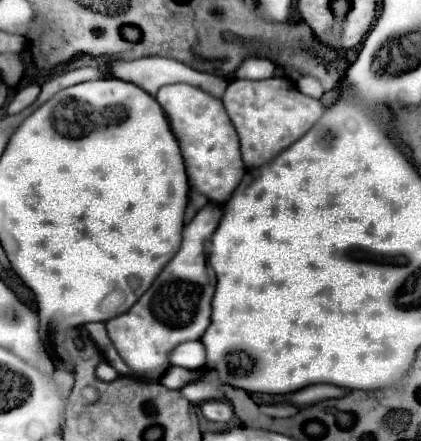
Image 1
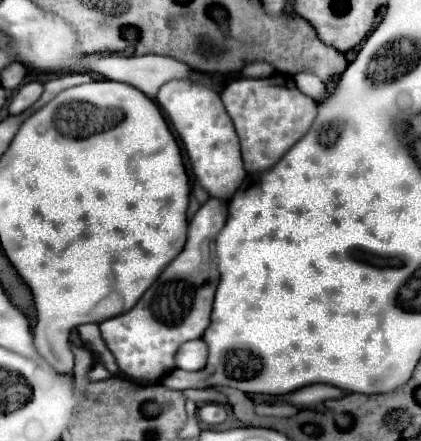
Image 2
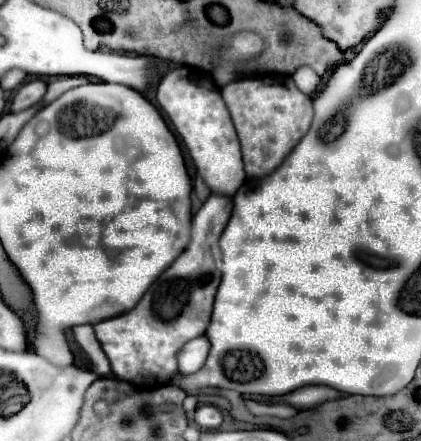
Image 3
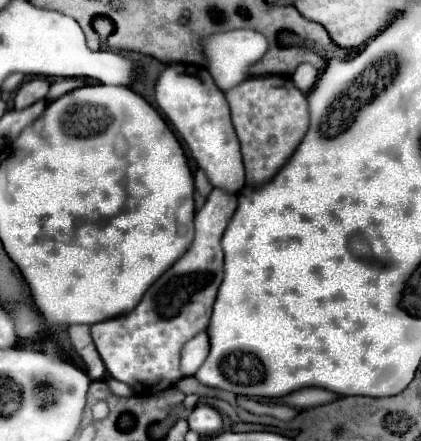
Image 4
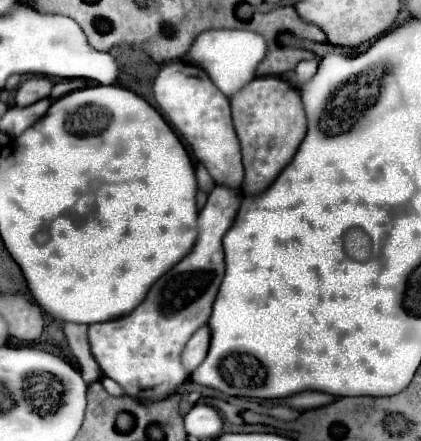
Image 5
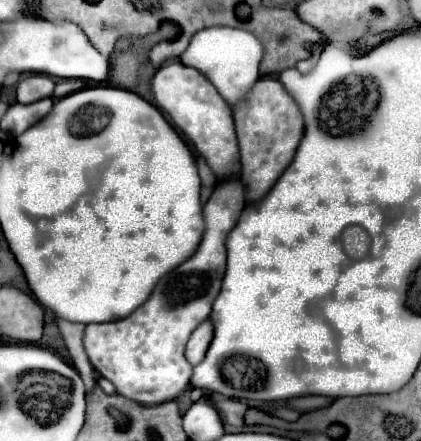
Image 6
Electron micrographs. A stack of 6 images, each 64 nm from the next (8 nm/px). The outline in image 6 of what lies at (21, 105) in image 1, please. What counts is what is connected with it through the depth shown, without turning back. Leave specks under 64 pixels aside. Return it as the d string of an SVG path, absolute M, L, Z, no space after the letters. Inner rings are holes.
M32 74L32 76L24 78L24 80L18 84L16 96L18 96L18 102L20 102L20 104L32 104L32 102L36 102L36 100L50 98L52 92L54 92L54 82L52 82L50 76Z

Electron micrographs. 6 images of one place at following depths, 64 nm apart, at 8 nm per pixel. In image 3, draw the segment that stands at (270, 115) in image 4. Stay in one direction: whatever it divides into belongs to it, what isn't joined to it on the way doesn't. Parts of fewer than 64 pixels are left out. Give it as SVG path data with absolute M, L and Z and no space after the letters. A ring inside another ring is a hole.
M284 74L240 78L226 84L220 92L230 110L242 144L244 170L248 178L260 178L270 174L308 132L314 116L312 98L302 94L296 88L294 80Z

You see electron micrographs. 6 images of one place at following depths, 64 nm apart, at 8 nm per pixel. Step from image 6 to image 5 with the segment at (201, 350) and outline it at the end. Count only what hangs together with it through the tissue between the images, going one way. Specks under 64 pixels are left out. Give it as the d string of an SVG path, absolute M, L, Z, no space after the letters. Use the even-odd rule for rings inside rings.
M202 326L186 344L184 352L182 352L182 364L186 368L188 374L192 374L200 362L206 358L208 354L208 348L210 348L210 330L208 326Z

